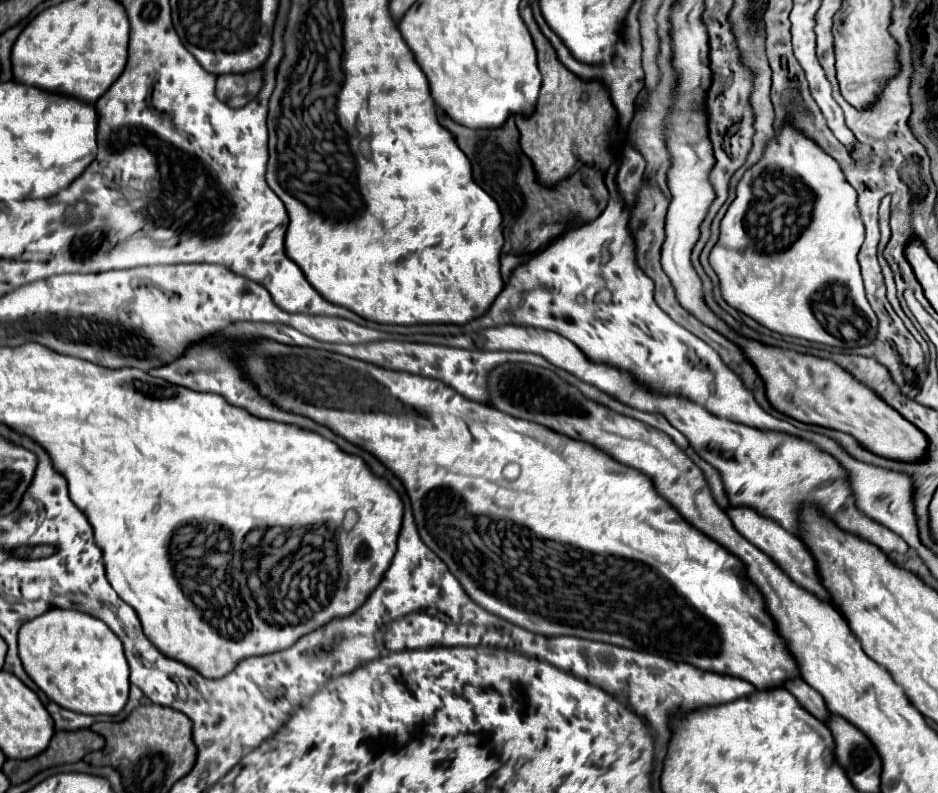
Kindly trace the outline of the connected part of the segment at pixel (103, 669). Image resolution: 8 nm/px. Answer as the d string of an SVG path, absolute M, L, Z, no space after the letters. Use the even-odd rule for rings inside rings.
M46 611L20 627L18 651L24 671L60 707L82 715L118 715L124 709L128 663L122 643L104 621L82 611Z

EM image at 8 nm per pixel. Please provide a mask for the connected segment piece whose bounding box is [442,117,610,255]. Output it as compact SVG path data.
M442 117L442 125L456 135L458 147L470 159L474 181L500 205L504 215L504 239L514 255L534 253L542 245L560 237L564 231L572 229L574 223L584 225L592 221L608 205L610 193L606 189L604 175L600 175L600 171L594 167L576 171L576 175L570 175L564 179L564 183L558 183L552 189L536 183L532 161L520 149L520 133L514 125L514 119L508 119L500 131L472 131L454 123L450 117Z

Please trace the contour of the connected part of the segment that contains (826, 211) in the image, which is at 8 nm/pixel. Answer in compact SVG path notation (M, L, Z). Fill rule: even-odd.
M784 127L780 135L774 137L774 141L766 147L764 157L750 167L744 177L738 183L738 191L736 191L736 199L732 201L730 209L726 211L722 223L720 223L720 239L714 245L714 249L708 255L710 267L714 269L714 273L718 275L720 281L720 291L724 301L734 307L736 311L752 317L754 321L758 321L760 325L764 325L766 329L780 333L780 335L788 335L788 337L798 337L798 339L806 339L806 341L814 341L814 343L822 343L822 345L830 345L830 347L844 347L844 349L852 349L852 347L862 347L862 345L870 345L876 339L876 315L870 307L870 303L864 297L864 285L862 285L862 275L860 275L860 265L858 265L858 251L862 247L864 241L864 225L860 221L860 213L858 213L858 205L856 205L856 191L854 187L846 181L844 173L840 171L840 165L826 155L820 147L816 147L816 143L810 143L804 135L800 135L794 127ZM770 199L780 199L780 207L774 207L772 211L772 201Z

